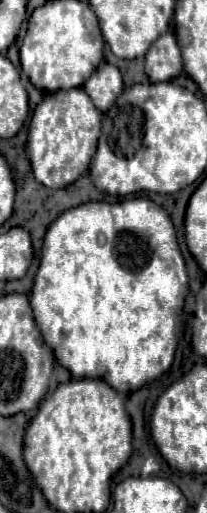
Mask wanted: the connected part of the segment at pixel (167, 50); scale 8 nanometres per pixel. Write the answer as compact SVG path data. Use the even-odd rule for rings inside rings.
M173 33L161 35L145 57L145 73L153 83L171 81L183 69L181 49Z

